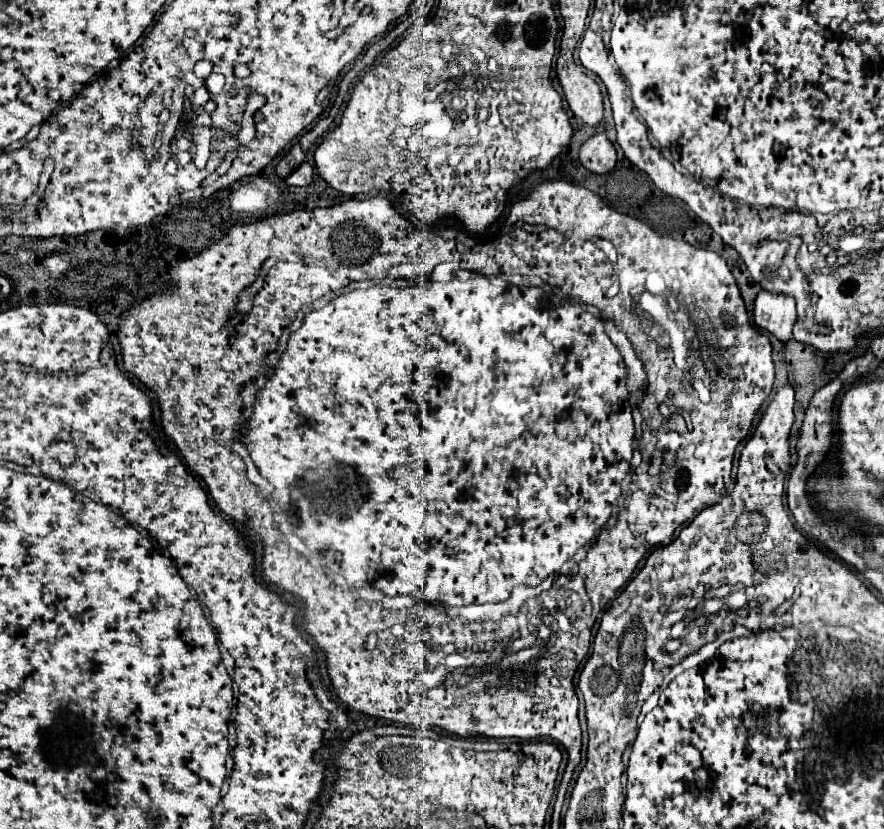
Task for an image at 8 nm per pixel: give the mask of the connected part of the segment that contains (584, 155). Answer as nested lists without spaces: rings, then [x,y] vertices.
[[[595,134],[581,146],[579,160],[593,174],[607,174],[617,164],[615,146],[605,134]]]

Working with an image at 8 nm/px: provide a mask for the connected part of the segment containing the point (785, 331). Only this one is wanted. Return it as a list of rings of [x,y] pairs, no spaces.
[[[761,290],[755,300],[755,324],[771,332],[777,340],[787,342],[793,338],[793,324],[797,318],[795,300],[791,296]]]

